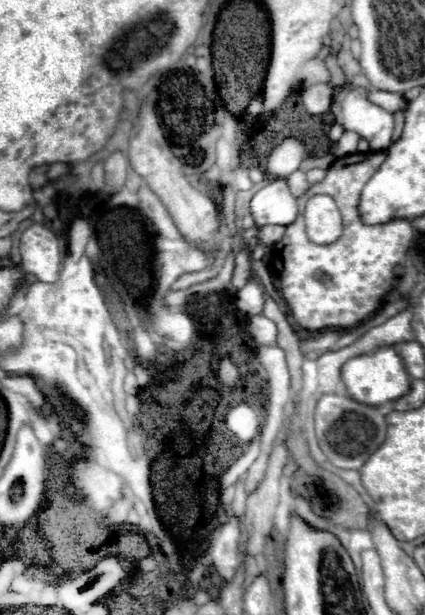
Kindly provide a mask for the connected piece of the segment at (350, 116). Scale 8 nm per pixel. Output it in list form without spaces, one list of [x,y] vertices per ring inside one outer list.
[[[350,89],[342,101],[342,125],[356,131],[370,143],[372,151],[386,151],[392,143],[394,117],[386,109],[372,105],[364,89]]]

